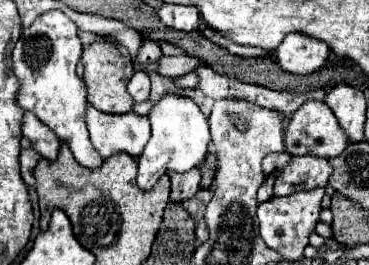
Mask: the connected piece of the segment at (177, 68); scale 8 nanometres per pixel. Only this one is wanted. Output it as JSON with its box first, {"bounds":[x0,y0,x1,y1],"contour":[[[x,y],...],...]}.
{"bounds":[158,56,200,76],"contour":[[[162,56],[158,62],[158,72],[162,76],[184,76],[194,72],[200,66],[200,60],[194,56]]]}

